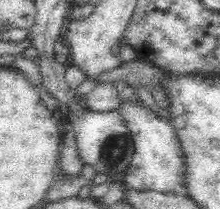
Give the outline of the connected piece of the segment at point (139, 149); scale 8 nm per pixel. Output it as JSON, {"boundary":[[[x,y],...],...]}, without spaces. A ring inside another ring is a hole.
{"boundary":[[[138,98],[117,99],[114,112],[122,125],[129,131],[130,137],[134,143],[134,155],[127,170],[127,176],[123,178],[123,184],[126,188],[137,191],[175,191],[177,186],[182,186],[178,180],[178,174],[182,169],[181,149],[177,143],[176,134],[173,127],[158,113],[151,110],[143,100]]]}

